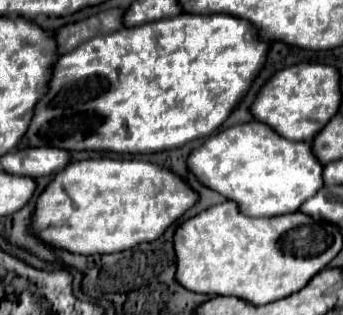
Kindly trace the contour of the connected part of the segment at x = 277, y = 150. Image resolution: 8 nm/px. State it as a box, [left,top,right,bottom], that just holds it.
[189,121,325,217]

